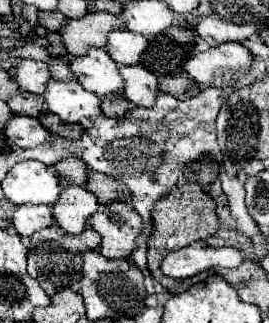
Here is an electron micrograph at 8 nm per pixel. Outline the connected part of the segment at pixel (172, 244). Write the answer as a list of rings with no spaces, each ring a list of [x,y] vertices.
[[[186,182],[182,188],[174,186],[170,194],[166,194],[152,210],[154,214],[154,234],[148,240],[148,270],[150,274],[166,288],[170,290],[170,286],[178,286],[180,280],[174,278],[166,278],[162,274],[162,258],[166,258],[166,254],[180,250],[192,242],[200,242],[210,238],[216,230],[218,230],[218,214],[216,214],[216,202],[196,184],[196,182]]]

